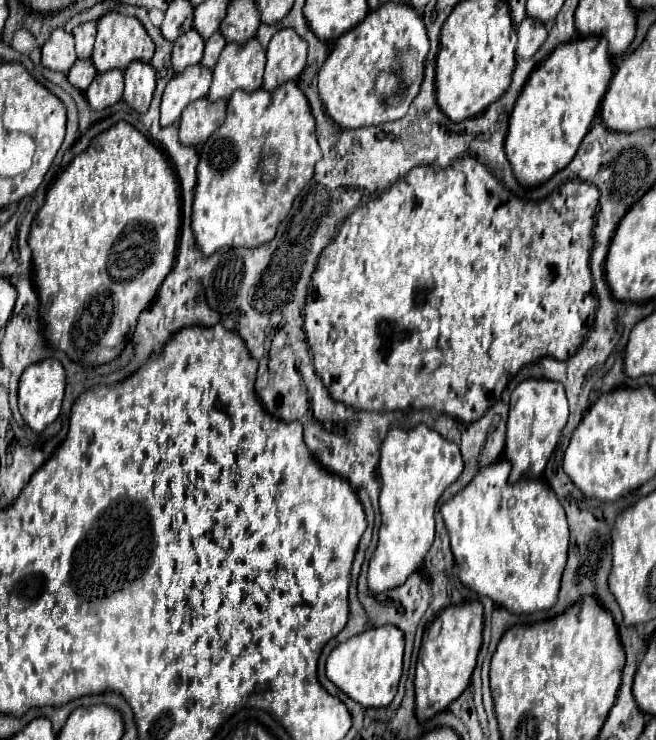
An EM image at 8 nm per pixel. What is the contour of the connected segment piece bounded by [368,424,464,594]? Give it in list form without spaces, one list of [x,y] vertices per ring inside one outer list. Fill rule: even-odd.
[[[420,424],[410,430],[394,428],[388,432],[380,448],[380,510],[382,524],[378,532],[378,548],[370,560],[368,586],[380,594],[392,590],[422,564],[434,542],[434,508],[442,492],[462,474],[460,448],[444,440],[438,432]]]

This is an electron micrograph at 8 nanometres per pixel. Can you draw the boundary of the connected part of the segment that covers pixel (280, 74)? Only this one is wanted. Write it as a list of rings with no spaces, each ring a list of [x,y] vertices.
[[[292,28],[278,30],[266,50],[268,62],[264,72],[264,88],[274,90],[280,84],[294,80],[306,66],[308,48]]]

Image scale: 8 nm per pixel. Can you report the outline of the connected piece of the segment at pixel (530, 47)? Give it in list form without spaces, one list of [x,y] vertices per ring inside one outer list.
[[[524,18],[524,22],[518,28],[518,44],[516,44],[516,54],[520,58],[530,58],[534,52],[544,44],[548,30],[546,24],[542,24],[536,18]]]

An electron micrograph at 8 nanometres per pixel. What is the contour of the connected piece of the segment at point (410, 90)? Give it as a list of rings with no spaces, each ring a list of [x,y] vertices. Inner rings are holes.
[[[388,2],[382,4],[378,10],[368,12],[368,16],[356,28],[348,30],[336,40],[336,48],[332,50],[318,74],[318,90],[328,116],[340,128],[350,130],[400,120],[408,112],[422,86],[428,48],[430,40],[426,26],[412,6]],[[402,48],[416,50],[416,64],[412,66],[412,76],[400,76],[400,84],[406,84],[404,92],[390,92],[388,98],[380,100],[380,96],[376,96],[376,76],[394,66]]]

